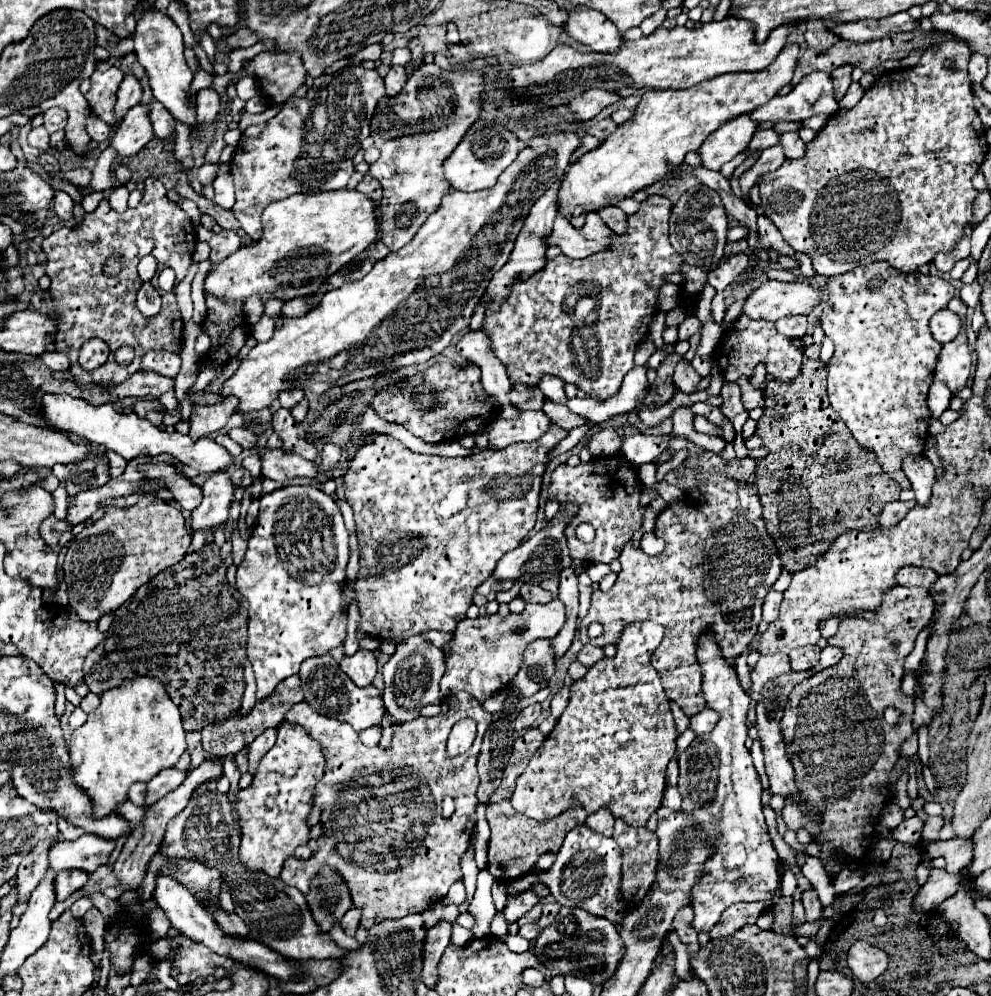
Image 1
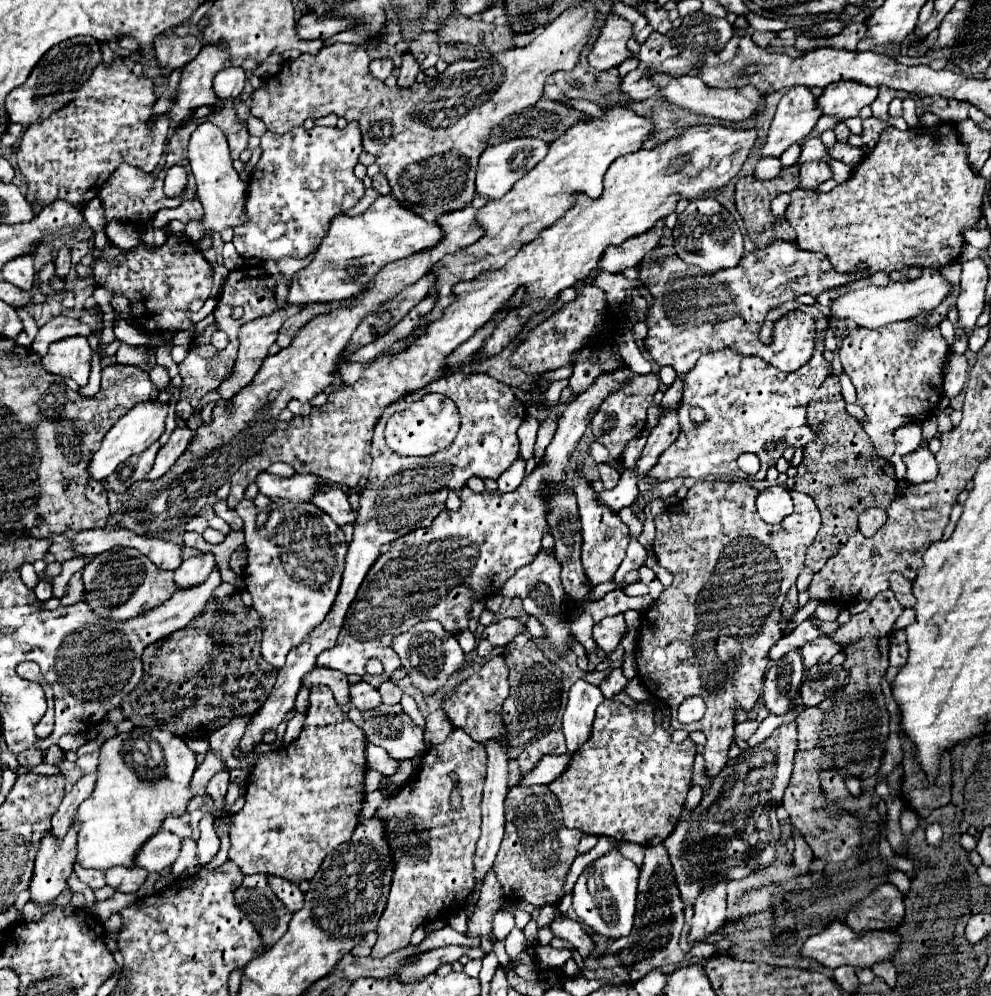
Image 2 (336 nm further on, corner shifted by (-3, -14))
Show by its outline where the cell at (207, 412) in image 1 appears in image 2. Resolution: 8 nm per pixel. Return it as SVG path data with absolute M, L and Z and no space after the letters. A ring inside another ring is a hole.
M284 306L268 316L250 320L240 328L240 350L234 372L218 388L218 394L222 398L234 398L242 388L246 388L246 384L250 384L250 380L254 380L254 372L258 372L262 360L268 356L268 348L276 342L282 324L286 322L286 318L298 314L300 310L302 306Z

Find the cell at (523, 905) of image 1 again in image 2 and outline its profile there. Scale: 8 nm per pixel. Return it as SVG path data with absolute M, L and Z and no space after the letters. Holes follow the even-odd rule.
M554 918L552 932L554 932L554 936L560 936L560 938L568 940L570 944L574 944L584 960L590 958L590 954L592 954L592 950L596 946L594 940L584 932L580 922L574 922L570 918Z

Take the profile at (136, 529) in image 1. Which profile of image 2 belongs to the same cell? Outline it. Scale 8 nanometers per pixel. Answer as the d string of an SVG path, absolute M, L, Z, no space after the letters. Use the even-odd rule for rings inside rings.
M116 548L104 554L94 556L84 568L84 586L86 586L86 602L92 606L96 616L128 620L150 608L160 606L170 600L176 592L174 572L166 572L156 568L144 554L134 548Z

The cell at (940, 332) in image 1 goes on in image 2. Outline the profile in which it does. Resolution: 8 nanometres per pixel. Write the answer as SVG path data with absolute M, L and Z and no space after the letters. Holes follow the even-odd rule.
M954 354L952 360L950 360L950 366L948 366L948 372L944 374L944 396L948 398L954 398L962 392L964 384L966 384L966 372L968 370L968 362L964 356L960 354Z

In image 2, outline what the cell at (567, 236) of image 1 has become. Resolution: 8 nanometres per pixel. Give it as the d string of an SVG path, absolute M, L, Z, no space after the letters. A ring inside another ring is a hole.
M658 220L658 224L650 228L650 232L644 232L642 236L626 240L622 246L608 248L600 260L600 270L618 274L618 272L624 272L626 268L638 266L642 258L658 246L658 242L662 240L662 230L664 230L664 220Z

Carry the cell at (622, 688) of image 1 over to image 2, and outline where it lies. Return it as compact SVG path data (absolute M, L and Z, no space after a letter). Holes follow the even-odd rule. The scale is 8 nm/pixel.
M604 700L598 710L596 710L596 720L594 720L594 728L592 728L592 734L588 738L588 742L584 742L572 756L568 768L564 770L564 774L560 778L556 778L548 788L556 794L556 798L560 800L560 806L562 806L562 814L564 814L564 824L566 828L576 828L576 830L582 830L584 834L594 834L594 836L608 836L616 842L634 842L634 844L640 844L640 846L656 846L656 844L662 844L674 830L678 818L680 818L680 812L682 812L682 806L684 806L684 800L686 800L686 792L690 790L692 786L692 766L694 766L694 756L696 756L696 744L688 738L680 744L672 742L672 736L662 728L662 726L656 726L654 722L654 710L630 710L628 706L616 702L616 700Z

